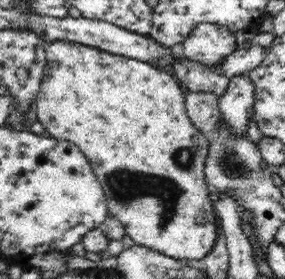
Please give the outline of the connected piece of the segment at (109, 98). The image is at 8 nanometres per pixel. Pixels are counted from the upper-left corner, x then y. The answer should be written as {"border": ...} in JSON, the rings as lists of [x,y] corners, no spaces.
{"border":[[[55,40],[55,42],[46,43],[45,50],[47,65],[39,94],[35,98],[38,121],[49,132],[51,137],[67,140],[75,144],[89,159],[92,169],[105,191],[109,202],[110,215],[123,223],[126,234],[133,239],[136,245],[148,246],[177,260],[201,262],[205,254],[209,254],[209,250],[213,248],[213,244],[217,240],[216,210],[209,199],[211,190],[205,183],[205,173],[203,173],[203,166],[205,166],[205,158],[210,143],[204,134],[191,123],[191,119],[187,115],[183,90],[175,82],[175,78],[172,78],[170,71],[140,60],[117,56],[92,46],[85,46],[68,40]]]}

